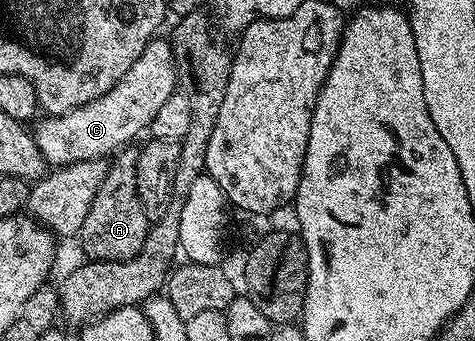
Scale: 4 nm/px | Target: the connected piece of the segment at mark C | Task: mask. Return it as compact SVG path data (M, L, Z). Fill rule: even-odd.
M155 37L136 57L136 65L100 97L80 105L63 115L46 115L33 124L32 134L40 153L51 168L65 167L67 163L110 157L119 149L133 144L141 131L149 128L152 117L176 93L178 70L169 38Z

